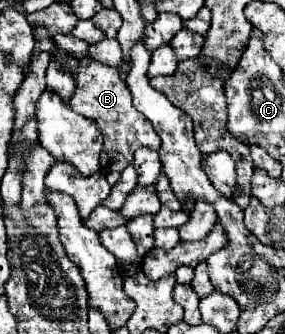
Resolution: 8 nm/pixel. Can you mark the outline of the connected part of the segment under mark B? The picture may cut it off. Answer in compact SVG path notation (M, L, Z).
M34 29L34 37L36 37L36 47L34 47L34 55L48 51L54 57L62 57L64 69L72 71L74 79L76 79L76 93L70 99L70 107L72 111L94 119L98 129L104 135L104 149L102 149L102 171L110 173L110 171L124 171L126 165L130 165L134 161L134 153L140 147L150 147L150 149L158 149L160 147L160 137L154 133L154 127L150 125L150 121L146 121L146 117L142 117L142 113L138 113L138 109L134 109L132 105L132 97L130 97L130 89L124 81L124 77L120 75L118 67L110 67L110 65L102 65L94 59L84 59L78 61L74 57L70 57L68 53L60 51L52 39L48 37L48 33L44 29Z

